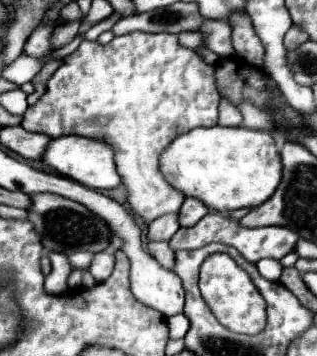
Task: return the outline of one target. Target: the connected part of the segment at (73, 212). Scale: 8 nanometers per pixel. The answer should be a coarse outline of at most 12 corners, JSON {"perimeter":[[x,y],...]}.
{"perimeter":[[31,195],[29,221],[47,251],[101,253],[109,225],[77,201]]}

